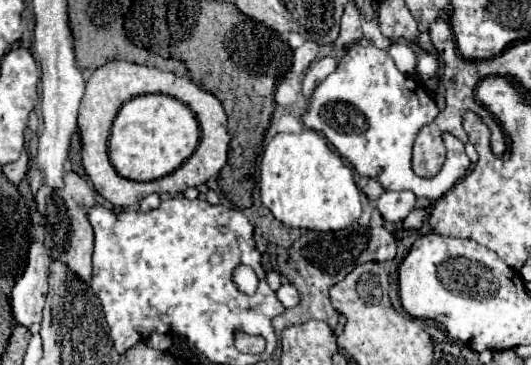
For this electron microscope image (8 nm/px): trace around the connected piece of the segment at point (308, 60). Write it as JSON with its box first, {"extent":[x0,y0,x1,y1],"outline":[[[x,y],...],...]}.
{"extent":[293,41,319,75],"outline":[[[307,41],[303,47],[299,47],[295,51],[295,57],[293,57],[293,71],[297,75],[303,75],[307,71],[307,67],[317,59],[319,55],[319,45],[313,43],[313,41]]]}

